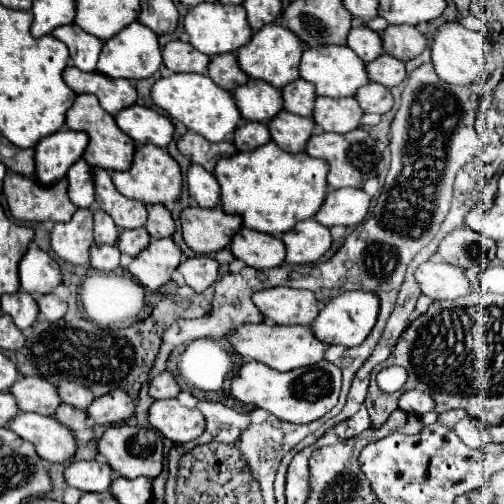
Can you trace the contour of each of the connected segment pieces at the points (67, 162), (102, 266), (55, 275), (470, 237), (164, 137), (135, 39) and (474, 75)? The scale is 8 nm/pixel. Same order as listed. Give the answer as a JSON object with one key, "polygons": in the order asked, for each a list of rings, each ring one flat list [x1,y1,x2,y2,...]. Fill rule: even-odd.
{"polygons":[[[60,129,36,143,36,181,40,185,54,185,60,181,68,167,78,161,88,145,88,137,80,131]],[[92,245,90,265,98,271,114,271,120,261,120,251,116,245]],[[32,245,18,265,18,275,20,275,20,287,30,295,50,293,56,285,62,283,58,263,46,251]],[[460,227,440,241,436,253,442,257,442,261,468,269,472,265,488,265,494,259,496,243,488,237,482,237,474,229]],[[130,105,116,115,116,125,136,143,152,143,166,147,172,141,174,127,168,117,142,105]],[[134,21,128,27,124,27,118,35,104,41,96,69,106,77,114,77,114,79,124,77,124,79,134,81,134,79,146,79,146,77,154,75,160,65,162,65,162,55,160,55,160,45,158,45,156,33,152,33,148,27]],[[446,21,434,31,432,41,432,63,438,73,438,77,452,85,470,85,484,73,492,71,492,43,482,39,480,33,466,29,458,21]]]}

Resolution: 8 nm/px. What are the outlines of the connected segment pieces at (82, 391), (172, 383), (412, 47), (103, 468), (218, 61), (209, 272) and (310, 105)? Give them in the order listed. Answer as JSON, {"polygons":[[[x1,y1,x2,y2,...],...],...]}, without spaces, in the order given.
{"polygons":[[[62,381,58,385,58,393,60,393,62,403,68,403,68,405,72,405,76,409,86,409,94,399,90,389,82,387,82,385,76,385,74,381]],[[168,371,160,373,158,377,154,377,154,379,150,381,150,387,148,387,148,395,150,395,152,399,176,397,178,393,180,393,180,387,178,387,174,375,168,373]],[[388,25,388,29,384,29,380,37,384,53,400,61,418,57,426,47,424,35,418,33,418,29,412,25]],[[72,461,64,469,64,479,70,487,76,487,80,491,104,493,112,483,112,469,108,467,108,463]],[[234,53,212,57,208,63,208,77,226,91,234,91,236,87,248,81,248,75,244,75,242,69,238,67,238,59]],[[192,257,178,265,178,271,182,273,188,287,192,287,196,293,202,293,218,279,218,263,212,257]],[[296,79,288,85,282,87,282,101,284,101,284,109,286,111,304,111,298,113,302,117,312,117,312,109,314,109,314,87,302,79]]]}

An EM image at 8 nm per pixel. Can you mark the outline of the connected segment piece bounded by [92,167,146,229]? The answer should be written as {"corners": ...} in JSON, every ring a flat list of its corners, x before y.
{"corners":[[92,167,94,187,96,187,96,203,102,211,106,211,120,229,138,229,144,227,146,221,146,205,140,201,132,201,118,193,108,171]]}

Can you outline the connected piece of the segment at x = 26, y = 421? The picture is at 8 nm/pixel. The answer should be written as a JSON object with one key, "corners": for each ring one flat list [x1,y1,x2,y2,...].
{"corners":[[18,413,8,423,8,429,12,429,18,437,30,441,36,447,38,457,48,463,64,463,76,451,76,439,54,417]]}

